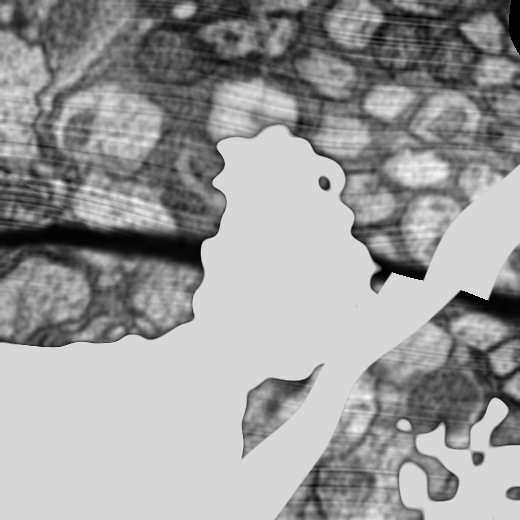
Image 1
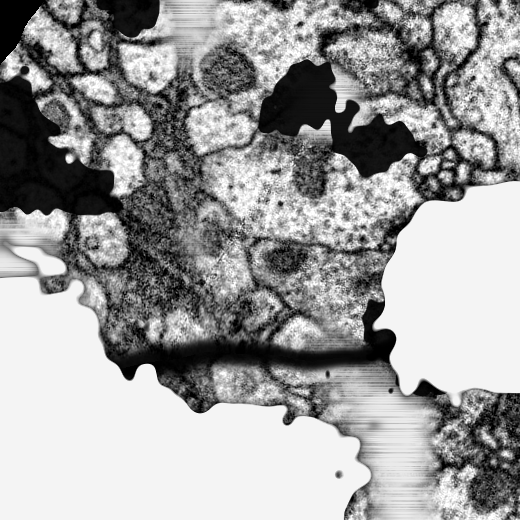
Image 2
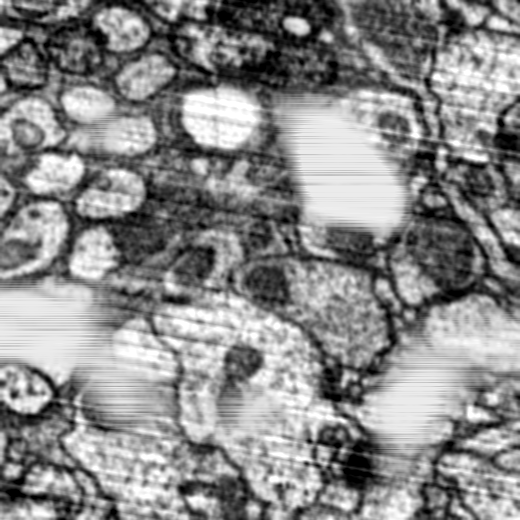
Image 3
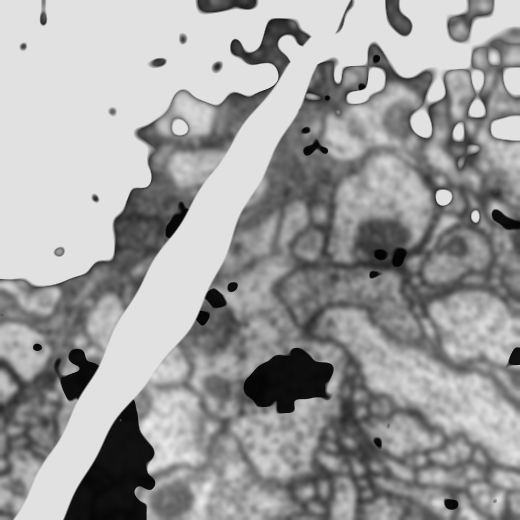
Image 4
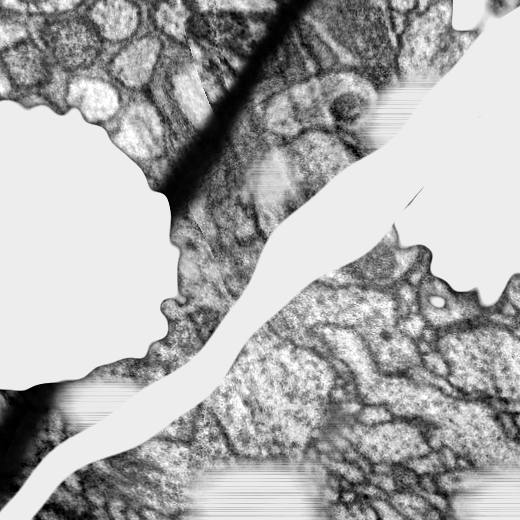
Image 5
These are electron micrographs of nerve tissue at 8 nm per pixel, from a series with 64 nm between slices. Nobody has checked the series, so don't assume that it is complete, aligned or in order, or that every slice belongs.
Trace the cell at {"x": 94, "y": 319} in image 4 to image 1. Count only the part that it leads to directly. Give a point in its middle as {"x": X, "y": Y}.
{"x": 419, "y": 351}

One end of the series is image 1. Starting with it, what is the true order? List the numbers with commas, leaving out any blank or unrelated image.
1, 3, 2, 5, 4

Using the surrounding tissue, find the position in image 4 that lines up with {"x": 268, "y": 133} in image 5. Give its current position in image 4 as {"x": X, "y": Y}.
{"x": 335, "y": 161}

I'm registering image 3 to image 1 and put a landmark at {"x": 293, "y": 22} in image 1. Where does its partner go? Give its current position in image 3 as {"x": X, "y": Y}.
{"x": 186, "y": 30}

